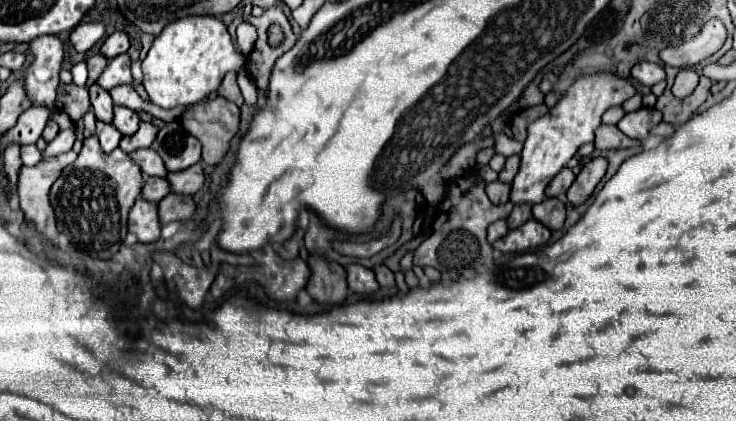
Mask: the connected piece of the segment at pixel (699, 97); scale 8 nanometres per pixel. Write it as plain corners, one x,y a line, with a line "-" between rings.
698,70
698,74
700,74
700,84
688,98
676,100
672,94
668,94
668,98
658,98
658,110
664,114
664,122
684,124
704,104
708,90
712,86
712,80
706,78
702,70

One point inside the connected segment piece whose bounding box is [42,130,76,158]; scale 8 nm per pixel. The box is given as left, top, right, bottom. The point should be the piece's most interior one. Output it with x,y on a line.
63,142

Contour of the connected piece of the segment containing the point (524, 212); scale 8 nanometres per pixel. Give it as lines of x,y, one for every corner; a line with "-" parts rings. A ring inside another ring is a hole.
522,204
522,206
514,206
512,214
508,216
508,228
518,228
522,226
524,222
528,222
532,218
532,212
530,212
530,204

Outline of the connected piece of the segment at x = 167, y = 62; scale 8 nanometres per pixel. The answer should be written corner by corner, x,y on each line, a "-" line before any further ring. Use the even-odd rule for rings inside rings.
186,16
184,20
168,24
168,28
156,36
148,56
142,60
142,86
146,88
150,102
160,108
188,106
212,94
224,74
242,70
242,64
244,56
234,50
222,20
214,16

